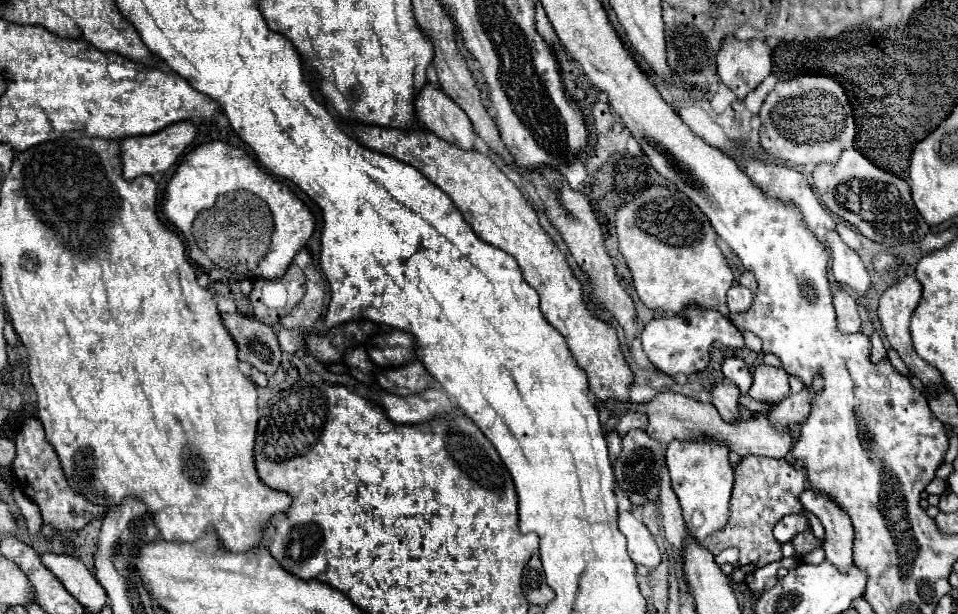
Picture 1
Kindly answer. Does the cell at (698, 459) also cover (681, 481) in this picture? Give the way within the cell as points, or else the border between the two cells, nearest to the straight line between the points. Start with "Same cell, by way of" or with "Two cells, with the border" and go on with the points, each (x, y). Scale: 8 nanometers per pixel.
Same cell, by way of (680, 463)

